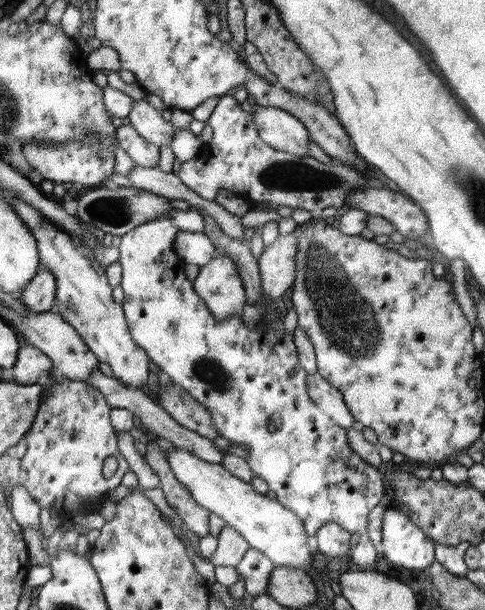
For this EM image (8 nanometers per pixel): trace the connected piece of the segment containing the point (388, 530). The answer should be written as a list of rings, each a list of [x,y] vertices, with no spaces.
[[[393,505],[384,511],[381,544],[388,561],[402,568],[428,571],[435,562],[434,542]]]

